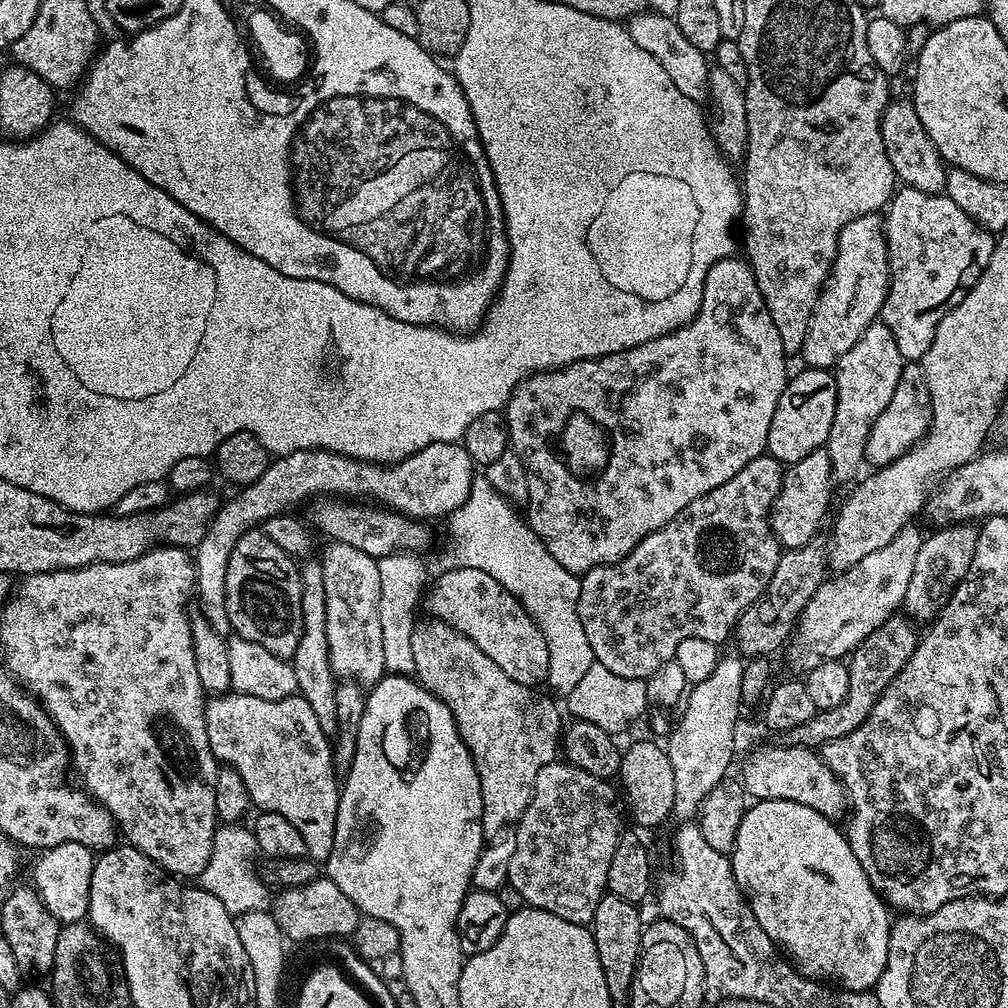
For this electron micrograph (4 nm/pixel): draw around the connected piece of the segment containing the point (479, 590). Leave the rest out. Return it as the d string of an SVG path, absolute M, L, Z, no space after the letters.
M449 568L441 571L439 575L436 585L431 585L426 596L426 604L428 602L432 607L431 615L435 619L446 622L451 628L458 630L466 638L470 638L474 642L474 646L478 646L478 650L482 650L482 654L486 654L486 658L498 662L498 666L502 666L502 670L506 670L506 674L510 674L510 678L529 686L539 685L539 680L540 682L547 681L546 638L542 638L542 630L538 630L538 626L530 618L530 614L520 605L518 598L514 598L514 594L510 594L510 590L506 590L498 582L494 582L494 578L490 578L490 574L482 574L482 570L473 568Z

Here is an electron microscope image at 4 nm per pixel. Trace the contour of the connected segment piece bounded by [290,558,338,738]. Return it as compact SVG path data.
M308 558L299 565L302 582L302 624L304 633L298 641L298 650L294 650L291 658L294 670L294 682L297 693L310 702L314 715L318 718L318 726L329 738L335 737L338 726L338 709L336 705L336 685L338 678L330 666L330 642L326 638L326 581L322 579L323 563L316 558Z

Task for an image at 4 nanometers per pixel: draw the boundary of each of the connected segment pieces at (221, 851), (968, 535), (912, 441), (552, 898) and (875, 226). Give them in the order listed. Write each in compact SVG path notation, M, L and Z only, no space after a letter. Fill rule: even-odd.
M221 823L217 827L214 846L210 850L210 860L200 871L199 887L214 894L214 898L218 898L218 902L222 902L222 906L226 906L226 910L232 913L233 917L238 917L246 911L267 909L270 896L268 900L268 888L264 885L263 878L256 873L255 860L258 860L258 849L251 827L243 823Z
M957 522L934 531L934 534L928 534L923 539L902 605L905 613L918 622L933 621L965 577L970 561L974 558L979 529L968 522Z
M920 362L905 363L902 378L898 378L898 386L894 386L894 398L890 398L890 406L882 410L878 422L874 422L870 430L870 438L866 442L867 463L872 466L892 464L927 437L931 422L930 386L926 386L924 365Z
M553 762L538 770L534 790L526 810L514 825L516 845L514 859L510 861L508 884L529 908L546 910L566 922L591 925L598 902L606 895L610 858L622 835L620 808L616 805L616 792L607 780L586 774L578 766L567 762Z
M874 212L854 218L854 222L850 222L840 232L836 260L832 264L824 287L820 289L820 297L816 299L816 308L812 311L806 342L799 350L799 355L804 356L803 363L810 368L835 369L842 354L846 354L846 350L850 350L850 346L854 346L854 342L858 342L864 331L878 319L891 281L892 271L888 261L888 240L884 237L883 219Z

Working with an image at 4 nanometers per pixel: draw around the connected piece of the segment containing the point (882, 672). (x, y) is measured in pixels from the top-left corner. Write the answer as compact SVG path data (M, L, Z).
M895 614L872 634L868 634L847 657L850 687L846 689L846 698L838 702L838 706L830 706L830 710L818 710L809 720L802 722L802 726L794 726L794 730L779 733L779 747L819 750L838 738L846 738L846 734L854 734L854 730L858 730L858 726L870 718L870 710L874 710L878 698L887 690L890 682L894 682L906 662L910 662L919 644L918 631L914 627L915 623L909 617Z

